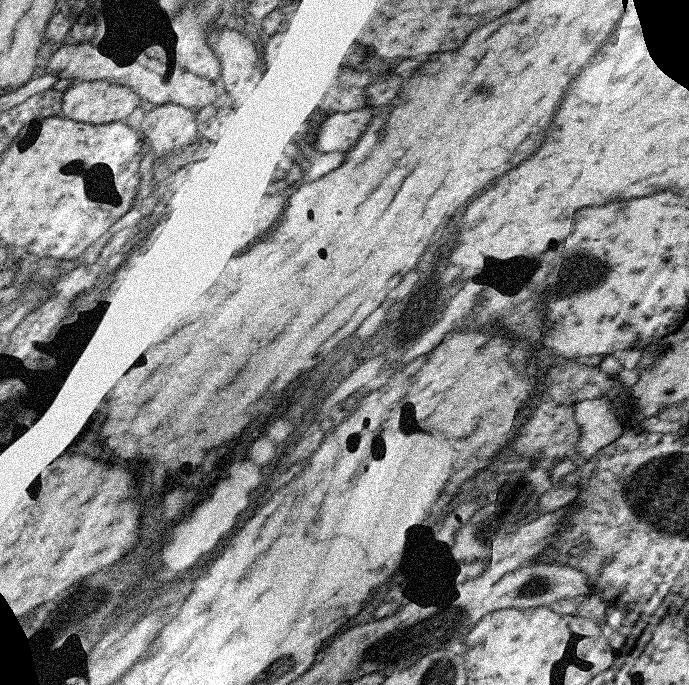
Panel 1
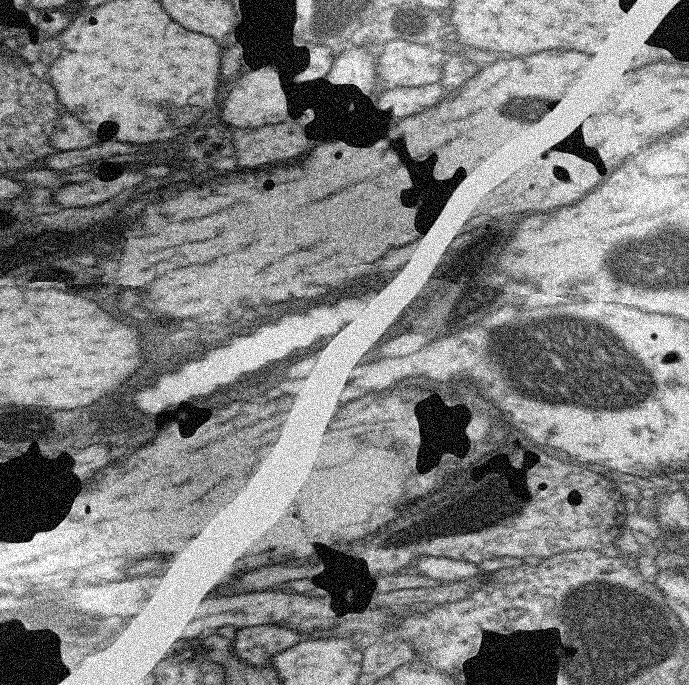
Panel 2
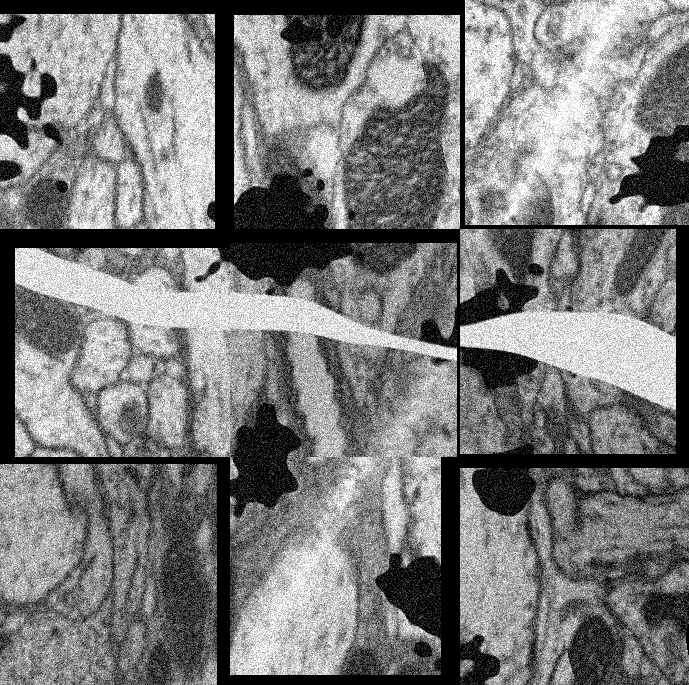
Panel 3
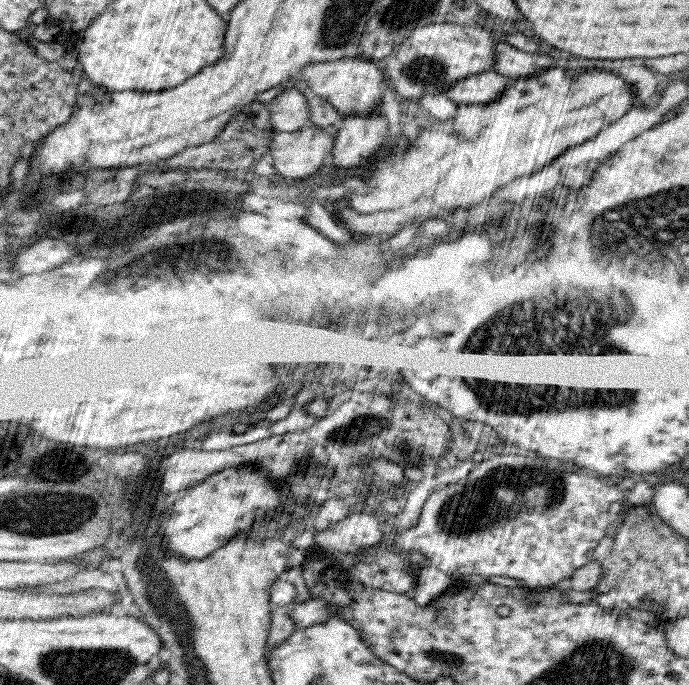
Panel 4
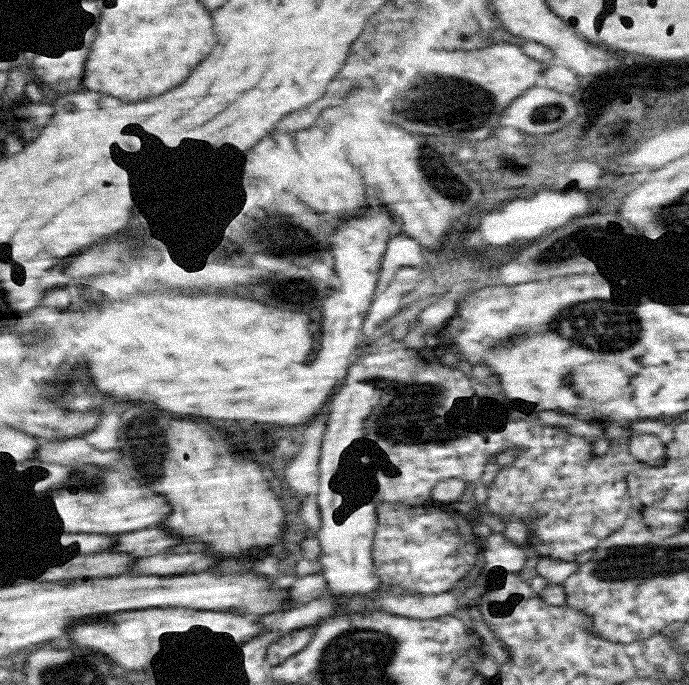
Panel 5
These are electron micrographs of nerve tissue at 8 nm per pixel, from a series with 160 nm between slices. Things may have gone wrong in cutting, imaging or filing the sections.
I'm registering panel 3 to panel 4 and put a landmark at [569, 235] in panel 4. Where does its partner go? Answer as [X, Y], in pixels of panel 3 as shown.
[300, 106]

